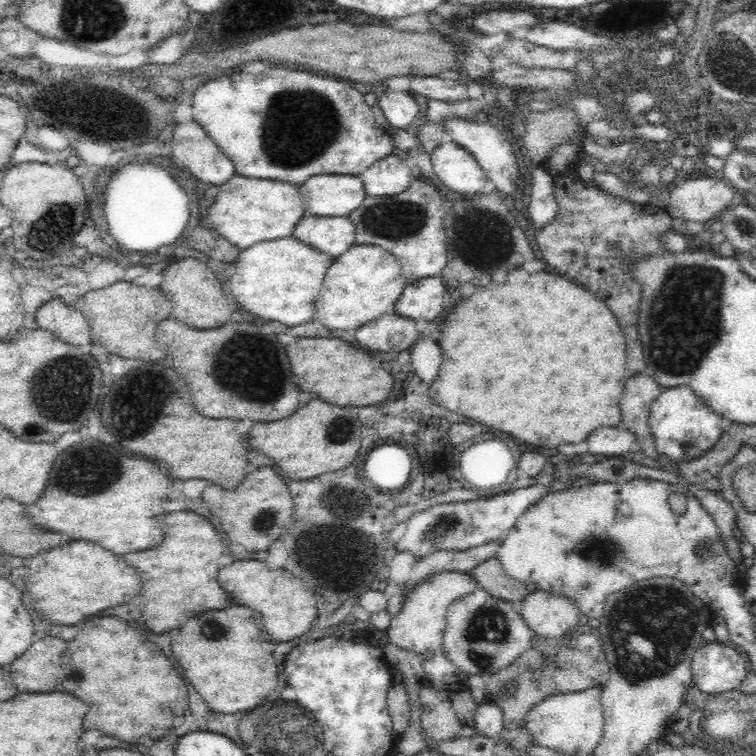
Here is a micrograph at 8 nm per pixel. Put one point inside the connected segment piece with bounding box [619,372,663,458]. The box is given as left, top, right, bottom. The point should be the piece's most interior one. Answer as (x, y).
(640, 391)

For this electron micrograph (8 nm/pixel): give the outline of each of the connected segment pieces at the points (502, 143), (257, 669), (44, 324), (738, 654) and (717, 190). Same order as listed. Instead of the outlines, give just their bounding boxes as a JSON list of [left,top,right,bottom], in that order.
[[444,118,520,196],[172,606,284,714],[36,298,90,344],[691,641,748,695],[665,177,738,222]]

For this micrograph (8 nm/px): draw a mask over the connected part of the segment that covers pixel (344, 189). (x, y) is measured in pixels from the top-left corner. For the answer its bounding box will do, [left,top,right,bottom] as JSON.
[300,176,365,216]

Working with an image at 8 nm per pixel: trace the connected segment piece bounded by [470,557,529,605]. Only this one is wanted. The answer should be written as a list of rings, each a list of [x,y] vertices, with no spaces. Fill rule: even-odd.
[[[494,557],[475,566],[471,571],[478,587],[486,590],[490,595],[502,600],[508,600],[518,605],[529,593],[525,584],[516,580],[502,567],[500,559]]]

